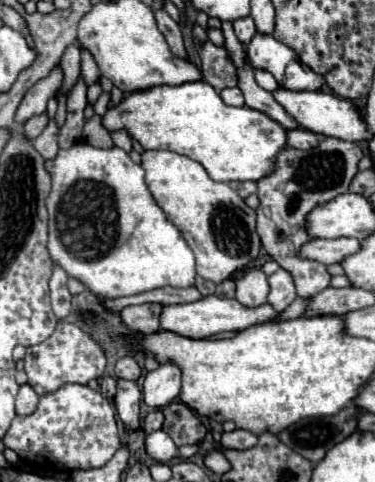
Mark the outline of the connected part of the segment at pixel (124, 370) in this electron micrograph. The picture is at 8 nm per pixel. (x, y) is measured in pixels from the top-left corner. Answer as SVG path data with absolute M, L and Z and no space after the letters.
M127 355L127 357L121 357L115 365L115 373L119 379L131 379L131 381L137 381L141 377L141 367L139 363L135 361L135 357Z

